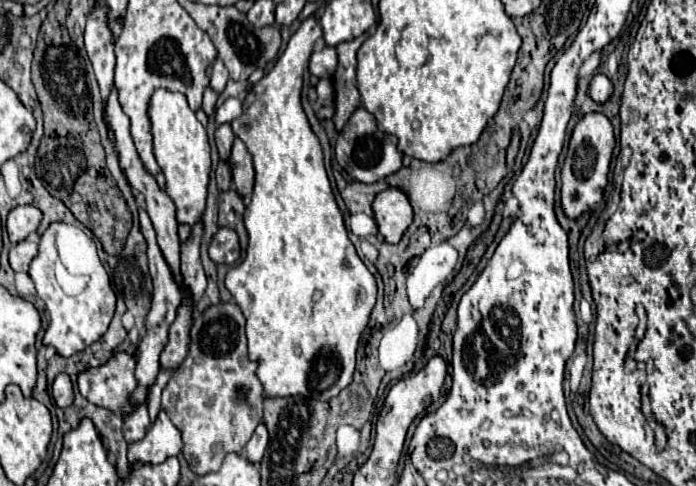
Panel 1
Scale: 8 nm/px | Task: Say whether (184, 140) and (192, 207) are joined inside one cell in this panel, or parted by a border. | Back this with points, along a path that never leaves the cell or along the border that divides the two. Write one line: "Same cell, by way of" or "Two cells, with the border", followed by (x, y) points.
Same cell, by way of (190, 172)

